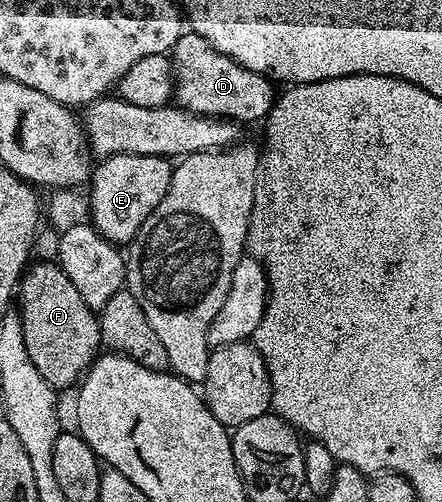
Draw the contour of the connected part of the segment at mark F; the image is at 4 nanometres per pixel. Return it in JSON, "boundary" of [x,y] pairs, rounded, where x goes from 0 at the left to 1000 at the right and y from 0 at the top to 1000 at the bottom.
{"boundary":[[[81,520],[57,538],[41,566],[41,612],[43,604],[50,673],[77,735],[120,775],[170,773],[231,699],[219,622],[186,600],[158,552],[118,520]]]}

